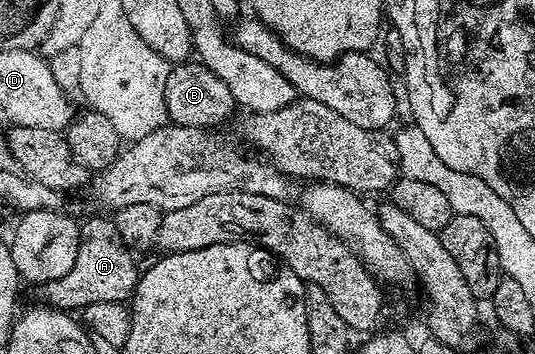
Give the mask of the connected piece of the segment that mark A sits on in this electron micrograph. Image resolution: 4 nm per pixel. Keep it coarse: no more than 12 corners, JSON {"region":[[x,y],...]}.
{"region":[[113,218],[81,224],[64,277],[41,284],[67,313],[126,303],[140,274]]}

